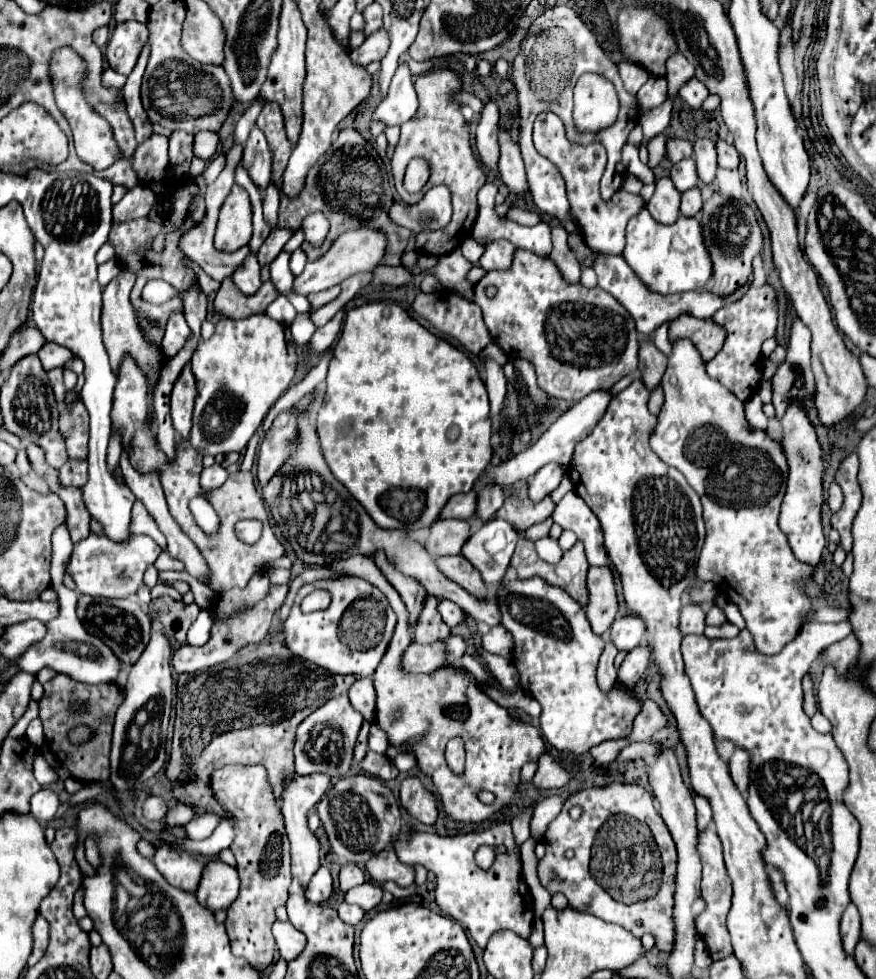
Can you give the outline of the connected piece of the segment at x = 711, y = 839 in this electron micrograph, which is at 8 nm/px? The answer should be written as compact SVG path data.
M707 829L705 833L701 833L699 853L701 853L701 861L703 861L701 891L703 891L703 897L705 897L705 901L707 901L707 909L697 917L697 931L699 931L701 939L705 941L709 955L713 957L713 961L717 961L717 959L721 959L721 957L733 955L731 941L729 941L729 933L727 933L727 927L725 927L725 919L727 919L727 913L729 913L729 907L731 907L733 887L731 887L729 875L727 875L727 871L725 871L721 841L719 841L719 837L717 837L717 833L715 833L713 829Z

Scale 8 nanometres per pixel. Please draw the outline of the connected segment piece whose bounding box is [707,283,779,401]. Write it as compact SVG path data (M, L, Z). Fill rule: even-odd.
M769 283L749 289L743 295L743 299L719 309L711 317L713 323L717 323L725 329L727 339L725 339L723 349L713 357L713 361L707 363L707 373L713 379L717 379L721 385L725 385L741 401L747 401L757 393L757 387L761 381L761 369L763 369L761 345L765 339L775 337L777 317L779 317L777 315L777 295Z

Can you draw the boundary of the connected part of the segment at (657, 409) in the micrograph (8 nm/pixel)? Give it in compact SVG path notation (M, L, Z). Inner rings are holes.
M657 387L651 391L651 399L649 399L649 411L655 415L655 413L661 413L661 407L665 403L665 395L663 395L663 389Z

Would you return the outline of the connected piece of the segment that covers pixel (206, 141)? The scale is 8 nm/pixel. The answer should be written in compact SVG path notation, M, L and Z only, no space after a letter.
M197 133L195 135L195 141L193 141L193 153L205 161L209 161L215 151L217 151L217 145L219 145L219 137L215 133Z

